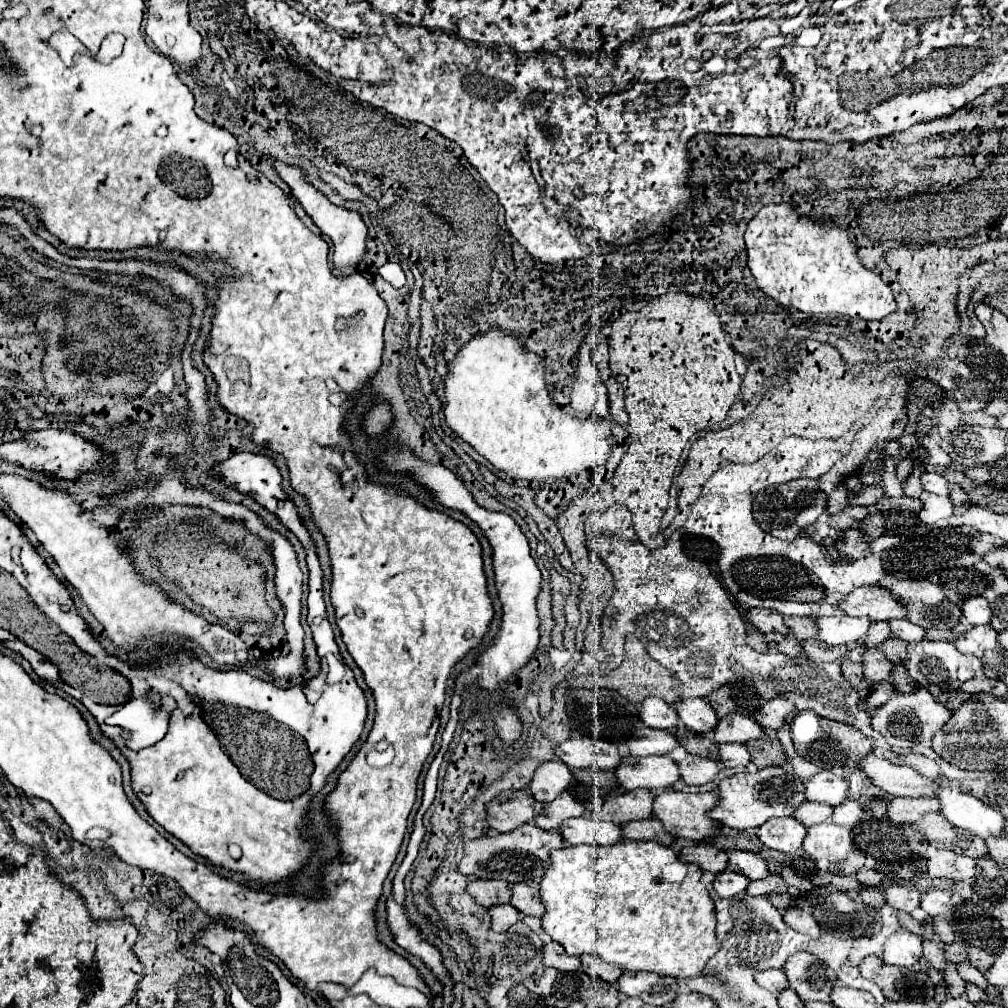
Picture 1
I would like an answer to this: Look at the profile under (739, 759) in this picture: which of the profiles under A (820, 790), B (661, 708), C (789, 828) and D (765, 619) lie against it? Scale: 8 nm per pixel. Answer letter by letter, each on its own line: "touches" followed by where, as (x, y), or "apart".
A: apart
B: apart
C: apart
D: apart

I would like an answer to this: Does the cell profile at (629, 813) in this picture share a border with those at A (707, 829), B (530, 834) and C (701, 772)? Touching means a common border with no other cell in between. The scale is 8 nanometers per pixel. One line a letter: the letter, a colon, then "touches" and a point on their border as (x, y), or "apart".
A: touches (652, 803)
B: apart
C: apart

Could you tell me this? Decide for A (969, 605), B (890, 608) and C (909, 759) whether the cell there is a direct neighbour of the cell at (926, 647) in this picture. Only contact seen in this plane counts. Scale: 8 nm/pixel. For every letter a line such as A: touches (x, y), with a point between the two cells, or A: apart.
A: apart
B: apart
C: apart

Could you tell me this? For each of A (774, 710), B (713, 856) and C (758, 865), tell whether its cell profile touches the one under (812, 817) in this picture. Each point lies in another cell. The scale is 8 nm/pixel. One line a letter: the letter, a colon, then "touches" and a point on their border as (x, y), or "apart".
A: apart
B: apart
C: apart

